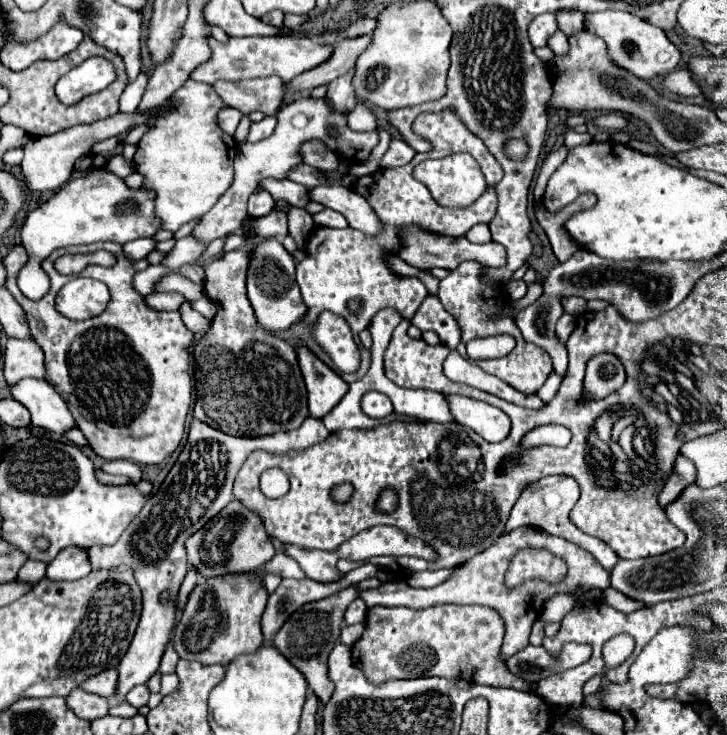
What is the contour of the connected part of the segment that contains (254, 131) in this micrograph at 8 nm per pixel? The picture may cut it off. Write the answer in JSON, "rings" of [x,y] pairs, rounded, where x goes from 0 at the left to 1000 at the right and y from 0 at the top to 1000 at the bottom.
{"rings":[[[367,158],[367,161],[362,161],[359,166],[354,166],[354,169],[345,169],[345,177],[343,177],[340,193],[356,193],[356,190],[362,190],[362,188],[373,185],[373,180],[378,177],[380,169],[380,158]]]}

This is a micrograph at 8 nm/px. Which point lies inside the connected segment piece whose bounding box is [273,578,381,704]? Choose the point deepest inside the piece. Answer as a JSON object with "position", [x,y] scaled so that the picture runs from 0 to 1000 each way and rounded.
{"position":[422,868]}

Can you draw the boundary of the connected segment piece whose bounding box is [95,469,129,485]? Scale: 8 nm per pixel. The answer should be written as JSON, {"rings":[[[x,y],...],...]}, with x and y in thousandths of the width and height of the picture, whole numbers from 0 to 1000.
{"rings":[[[139,638],[131,639],[133,652],[147,660],[175,660],[177,653],[171,648],[157,648],[142,642]]]}

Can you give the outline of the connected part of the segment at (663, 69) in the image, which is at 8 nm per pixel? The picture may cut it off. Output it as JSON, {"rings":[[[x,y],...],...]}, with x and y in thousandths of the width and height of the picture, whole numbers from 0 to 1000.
{"rings":[[[818,16],[807,19],[805,41],[827,49],[835,57],[838,76],[851,87],[854,93],[862,93],[873,103],[884,109],[898,109],[906,103],[917,103],[923,95],[928,95],[937,84],[937,68],[917,52],[917,46],[909,38],[901,38],[898,33],[890,33],[887,27],[865,19],[865,16]]]}

